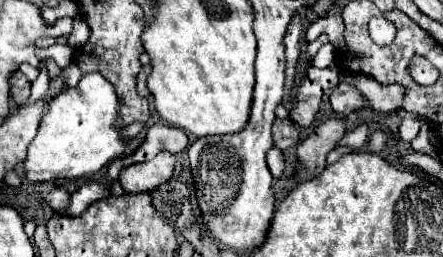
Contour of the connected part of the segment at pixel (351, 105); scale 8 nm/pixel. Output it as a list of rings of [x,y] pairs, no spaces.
[[[340,82],[330,96],[330,104],[332,104],[334,112],[348,116],[352,112],[358,112],[364,106],[364,96],[360,94],[360,90],[356,86]]]

